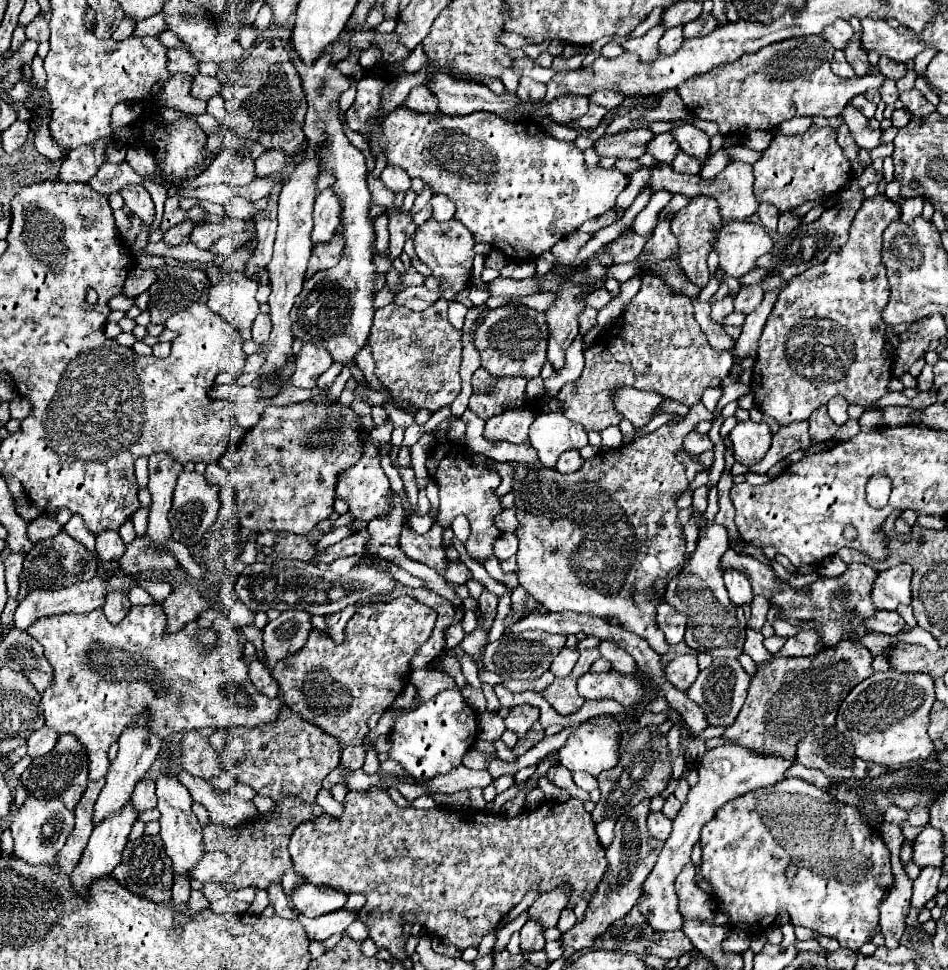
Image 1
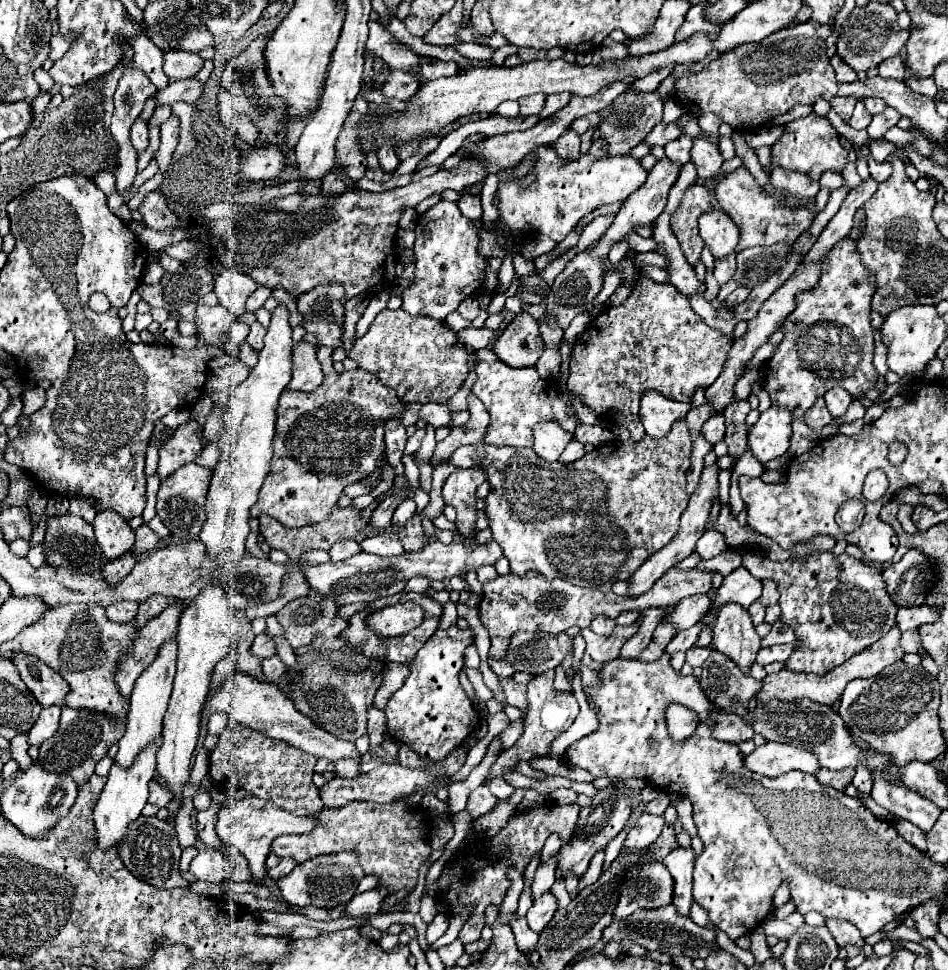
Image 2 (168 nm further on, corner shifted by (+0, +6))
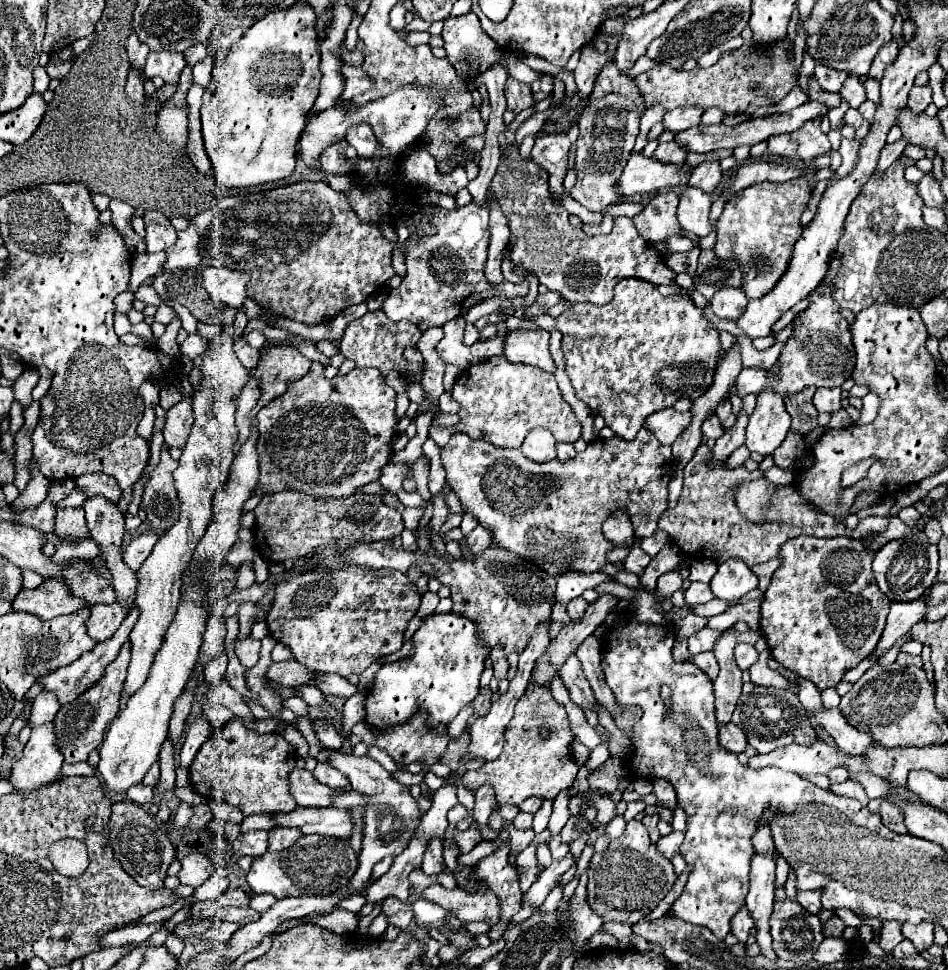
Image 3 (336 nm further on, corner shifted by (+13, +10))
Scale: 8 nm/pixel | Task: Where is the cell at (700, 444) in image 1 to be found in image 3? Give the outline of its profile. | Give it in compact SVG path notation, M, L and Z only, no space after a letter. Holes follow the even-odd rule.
M710 416L704 420L702 424L702 434L706 438L720 438L722 436L722 426L720 426L720 420L716 416Z

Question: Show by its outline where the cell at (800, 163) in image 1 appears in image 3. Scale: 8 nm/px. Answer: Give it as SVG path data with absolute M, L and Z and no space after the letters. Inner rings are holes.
M808 120L808 124L804 124L804 128L798 128L796 132L772 136L772 140L768 140L770 154L804 164L810 164L816 156L828 154L830 150L832 148L828 136L820 130L820 120Z

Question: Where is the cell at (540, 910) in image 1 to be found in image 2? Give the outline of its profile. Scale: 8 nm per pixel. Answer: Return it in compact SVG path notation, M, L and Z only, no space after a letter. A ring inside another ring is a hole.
M609 786L599 790L599 794L593 798L593 804L589 808L581 808L579 812L579 820L575 824L575 832L571 836L571 842L565 842L565 846L559 850L559 870L563 870L563 874L567 872L575 872L577 876L583 876L587 872L587 866L591 862L591 858L605 850L609 840L613 840L625 826L625 822L631 816L631 804L633 804L633 796L629 796L631 792L627 788L617 788L617 786Z

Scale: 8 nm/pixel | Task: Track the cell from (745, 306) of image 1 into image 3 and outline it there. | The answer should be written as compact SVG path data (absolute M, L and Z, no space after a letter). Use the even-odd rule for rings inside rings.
M722 288L720 292L716 292L712 296L710 304L712 304L712 310L716 316L738 320L748 304L748 298L742 292L742 288Z

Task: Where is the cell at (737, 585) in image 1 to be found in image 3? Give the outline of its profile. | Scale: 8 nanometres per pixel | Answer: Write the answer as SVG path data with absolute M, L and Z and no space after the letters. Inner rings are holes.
M736 558L720 564L718 572L714 574L710 582L714 598L720 598L728 604L738 602L742 596L746 596L756 586L758 586L756 574L742 560L736 560Z

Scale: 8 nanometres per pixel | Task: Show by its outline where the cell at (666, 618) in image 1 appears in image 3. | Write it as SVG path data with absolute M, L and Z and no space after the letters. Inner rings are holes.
M692 582L690 588L684 592L684 600L690 604L690 606L698 606L698 604L706 604L708 600L712 600L712 592L710 592L710 586L708 584L702 584L702 582Z

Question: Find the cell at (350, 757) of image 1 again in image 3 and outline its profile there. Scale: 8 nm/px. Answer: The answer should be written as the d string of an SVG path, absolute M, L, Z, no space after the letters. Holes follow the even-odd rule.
M318 762L316 770L314 770L314 776L330 788L346 788L348 786L348 778L340 770L336 770L334 766L324 764L324 762Z

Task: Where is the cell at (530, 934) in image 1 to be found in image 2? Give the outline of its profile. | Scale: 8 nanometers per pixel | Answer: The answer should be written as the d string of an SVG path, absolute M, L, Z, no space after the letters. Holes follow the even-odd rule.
M551 890L543 892L541 898L537 898L533 902L533 906L529 908L529 912L527 912L527 924L529 924L529 928L539 934L545 928L545 924L553 918L555 910L557 910L557 898L553 896Z

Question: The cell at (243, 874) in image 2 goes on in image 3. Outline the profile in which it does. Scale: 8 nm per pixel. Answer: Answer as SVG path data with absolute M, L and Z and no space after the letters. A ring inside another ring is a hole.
M253 893L250 897L250 904L252 908L256 908L258 912L264 912L266 908L271 908L276 902L276 898L270 894L257 894Z

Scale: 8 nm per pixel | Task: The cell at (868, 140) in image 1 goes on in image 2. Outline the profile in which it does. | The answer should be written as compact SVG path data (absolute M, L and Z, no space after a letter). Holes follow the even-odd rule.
M835 96L835 98L829 100L829 104L831 104L831 108L833 108L843 120L849 120L849 118L851 118L851 112L853 112L853 108L855 108L855 104L857 104L857 100L855 100L853 96Z

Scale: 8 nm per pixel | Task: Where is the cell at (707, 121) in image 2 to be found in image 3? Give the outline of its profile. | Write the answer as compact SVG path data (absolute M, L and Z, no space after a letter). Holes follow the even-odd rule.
M708 108L708 110L704 110L700 124L720 124L722 116L724 116L724 112L720 108Z

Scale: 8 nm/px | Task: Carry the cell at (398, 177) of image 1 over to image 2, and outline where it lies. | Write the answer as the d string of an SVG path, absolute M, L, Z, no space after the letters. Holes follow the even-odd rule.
M381 144L377 146L377 158L379 158L379 164L385 172L393 172L397 166L399 166L399 158L395 154L395 148L391 144Z

